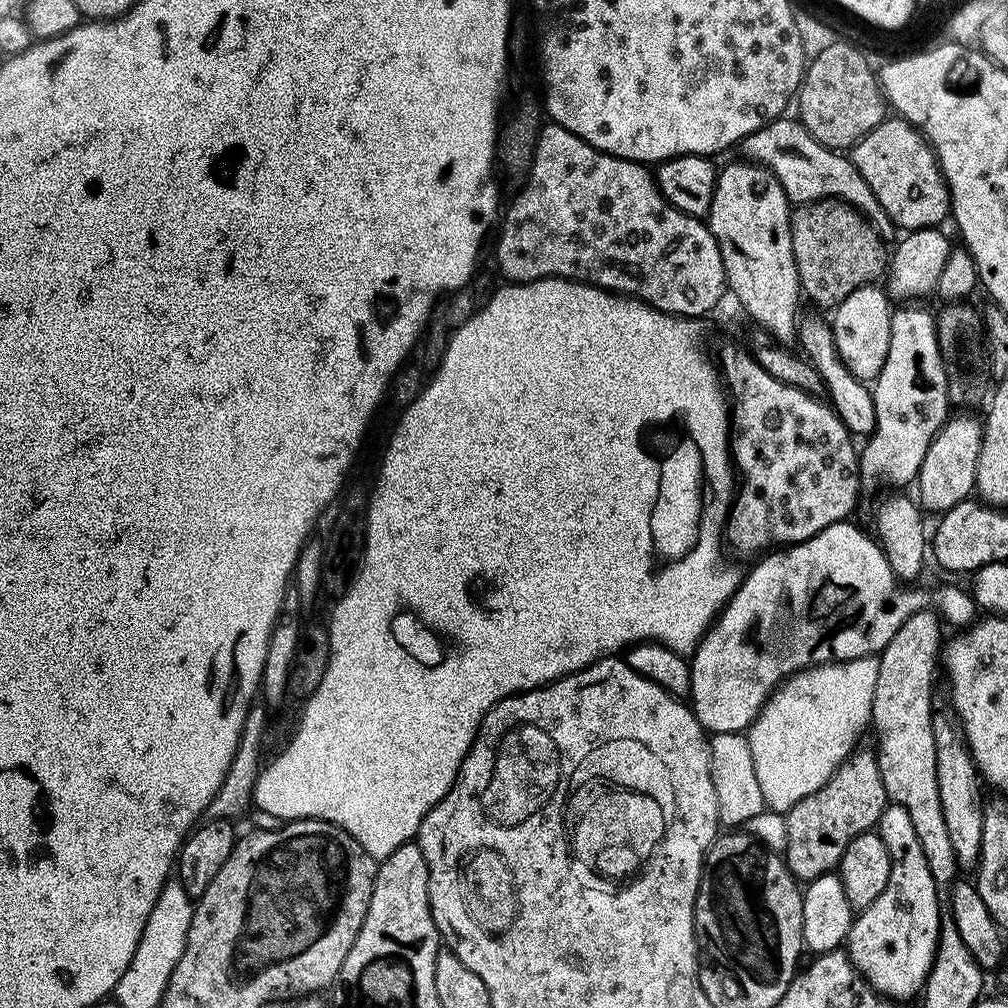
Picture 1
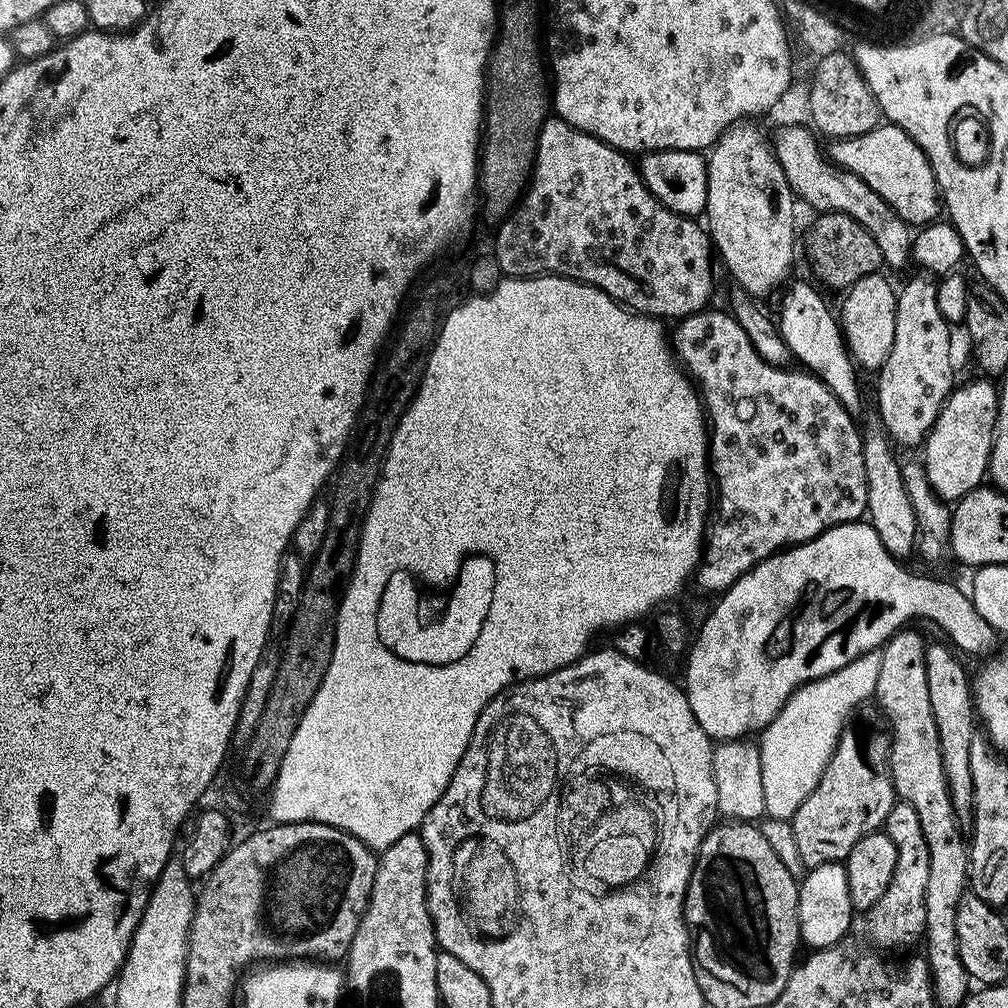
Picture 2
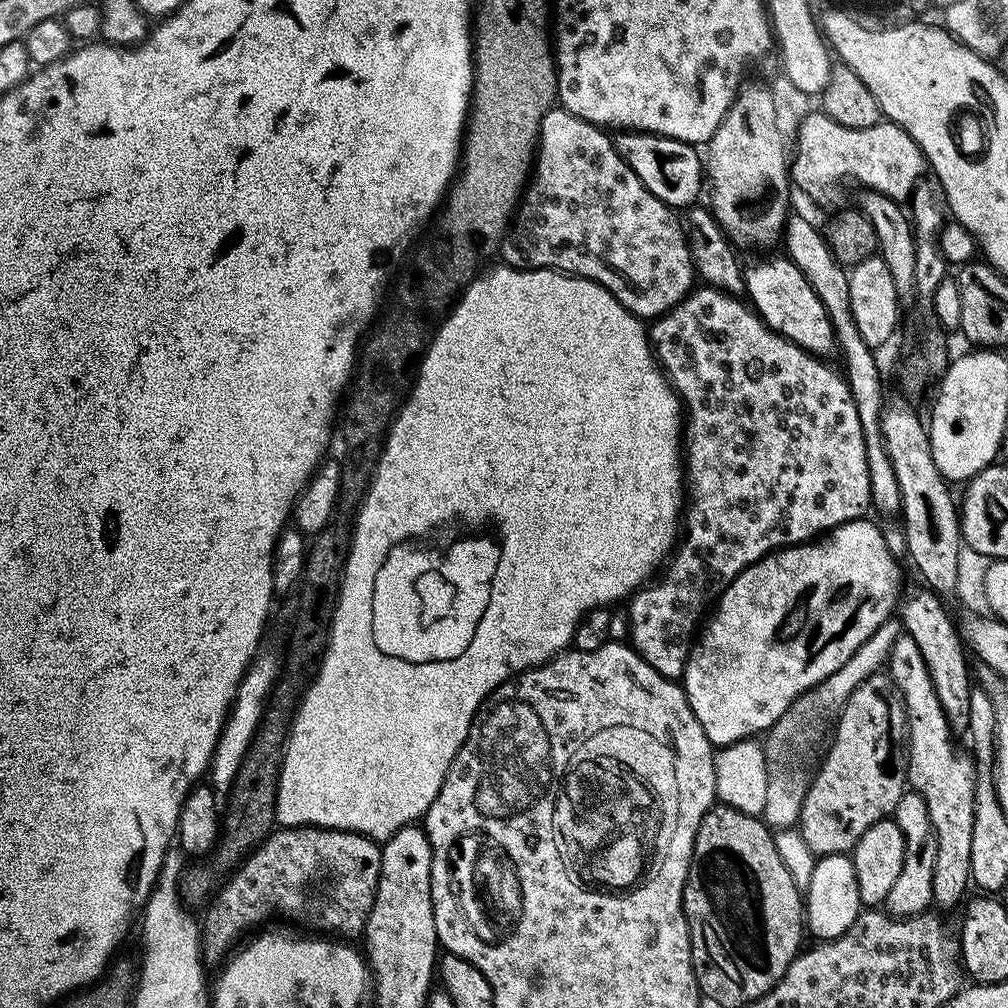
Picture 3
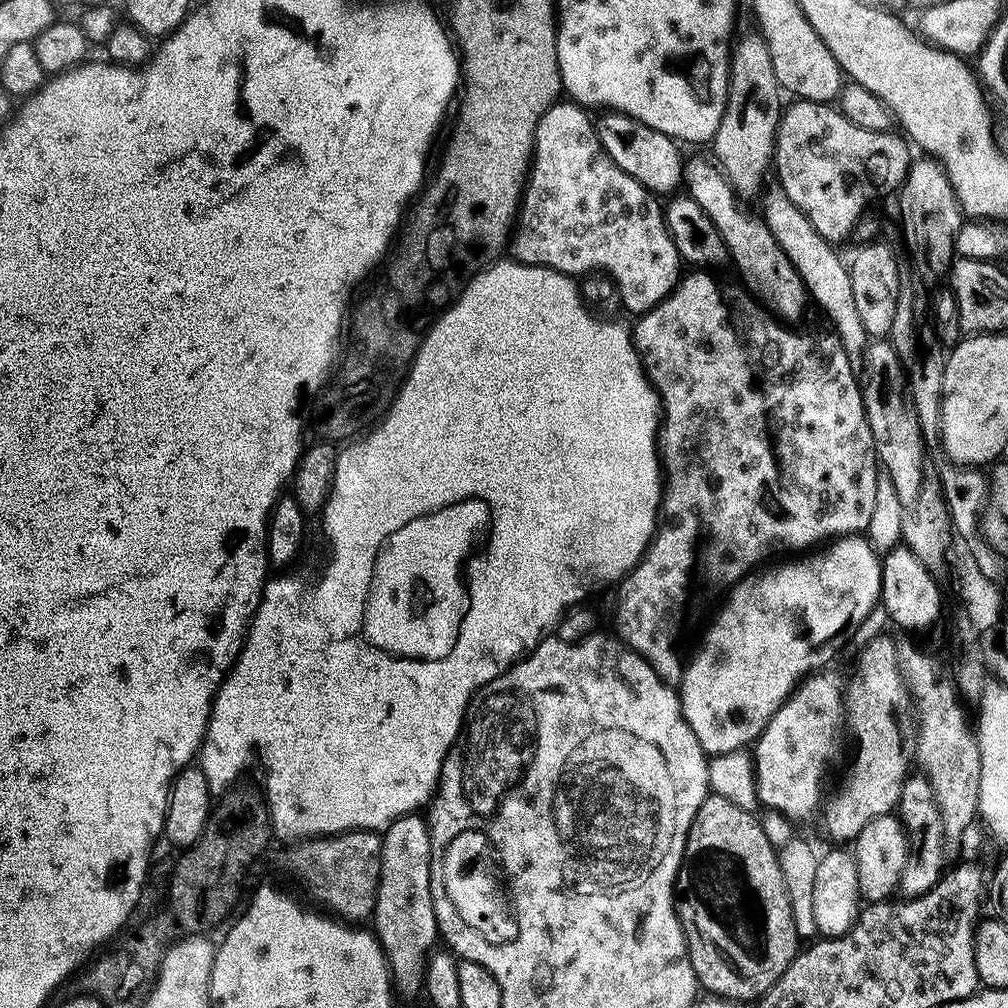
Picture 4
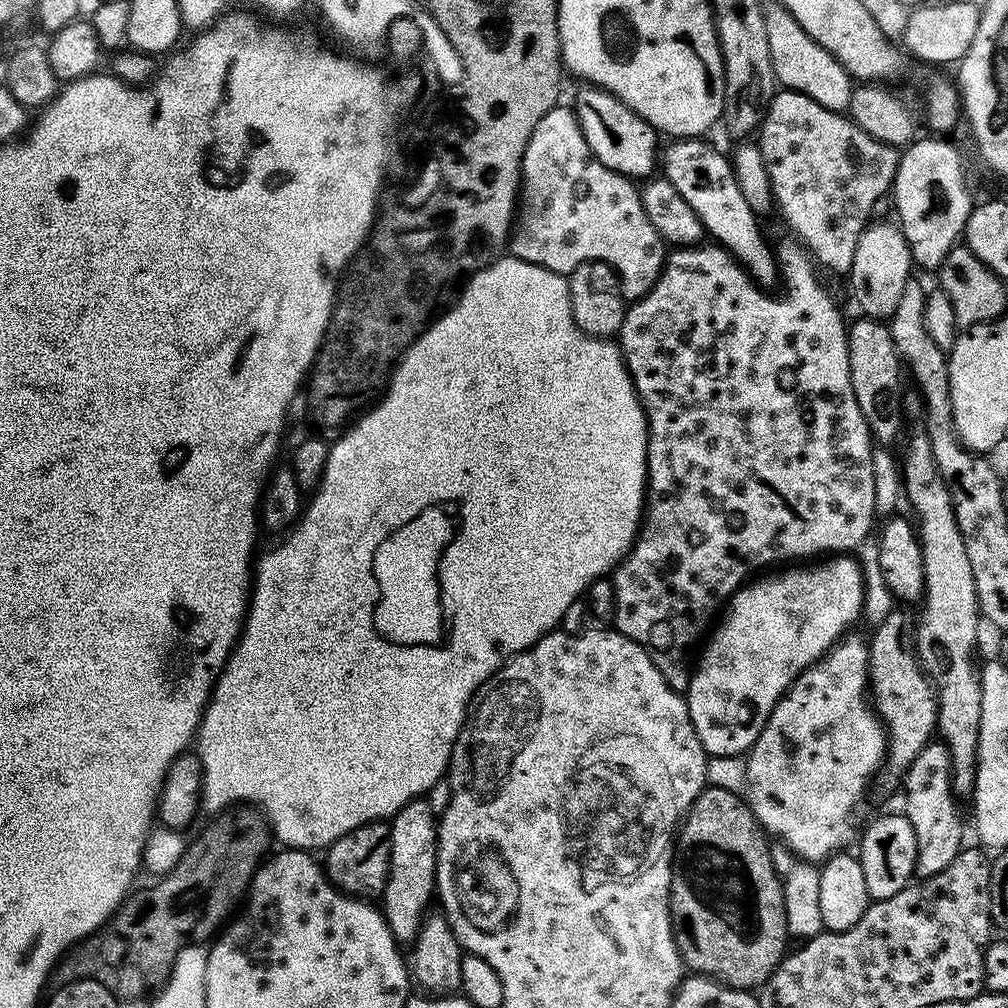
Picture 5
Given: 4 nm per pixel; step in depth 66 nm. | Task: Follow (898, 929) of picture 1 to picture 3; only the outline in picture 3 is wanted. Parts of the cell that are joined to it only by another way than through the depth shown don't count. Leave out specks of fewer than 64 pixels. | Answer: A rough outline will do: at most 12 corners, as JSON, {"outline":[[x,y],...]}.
{"outline":[[917,792],[898,798],[902,871],[883,907],[929,911],[938,838]]}

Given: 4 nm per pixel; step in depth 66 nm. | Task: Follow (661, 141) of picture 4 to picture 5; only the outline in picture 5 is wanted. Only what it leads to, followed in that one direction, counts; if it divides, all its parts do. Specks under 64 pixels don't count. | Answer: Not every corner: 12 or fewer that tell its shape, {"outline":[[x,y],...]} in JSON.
{"outline":[[605,88],[574,111],[594,158],[629,178],[657,171],[656,129]]}

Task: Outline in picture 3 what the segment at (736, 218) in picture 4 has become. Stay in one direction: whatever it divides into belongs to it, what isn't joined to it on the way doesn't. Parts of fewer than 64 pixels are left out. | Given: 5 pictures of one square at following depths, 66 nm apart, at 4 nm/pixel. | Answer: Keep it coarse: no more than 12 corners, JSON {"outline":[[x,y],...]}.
{"outline":[[791,256],[742,275],[751,307],[772,331],[821,358],[836,332]]}

